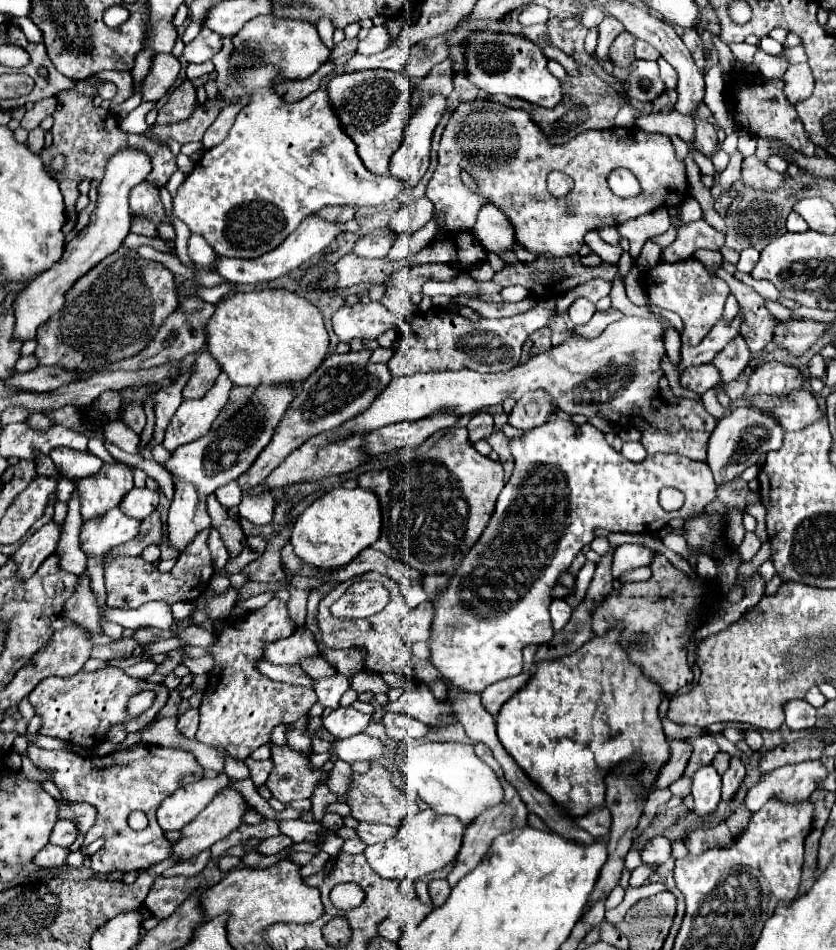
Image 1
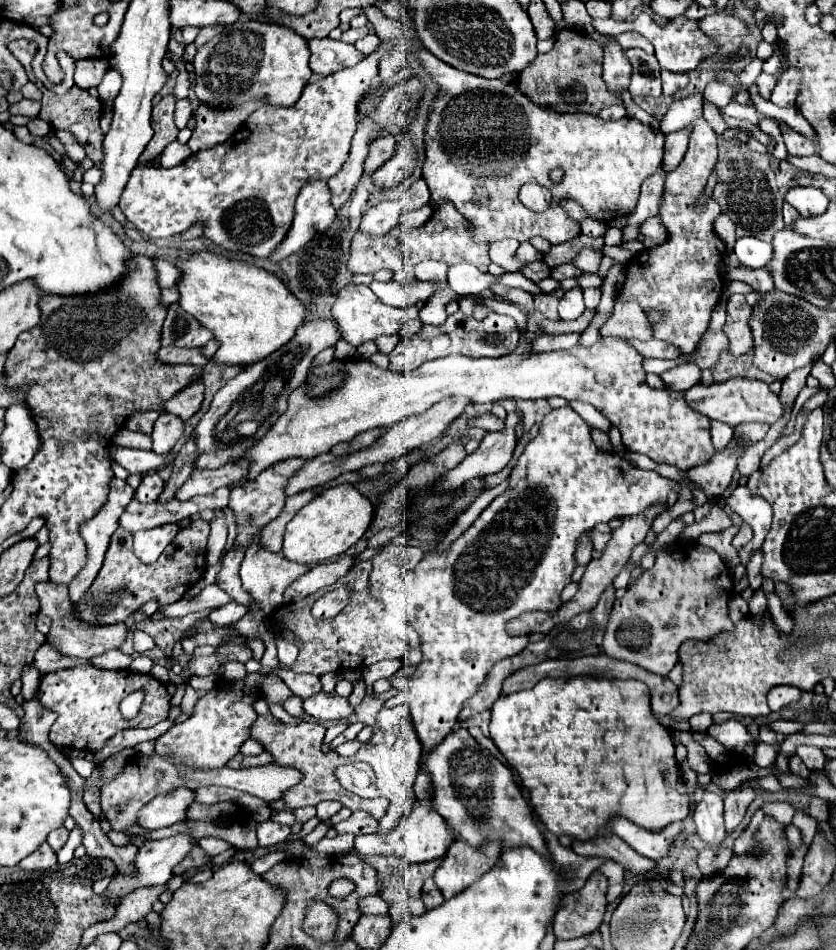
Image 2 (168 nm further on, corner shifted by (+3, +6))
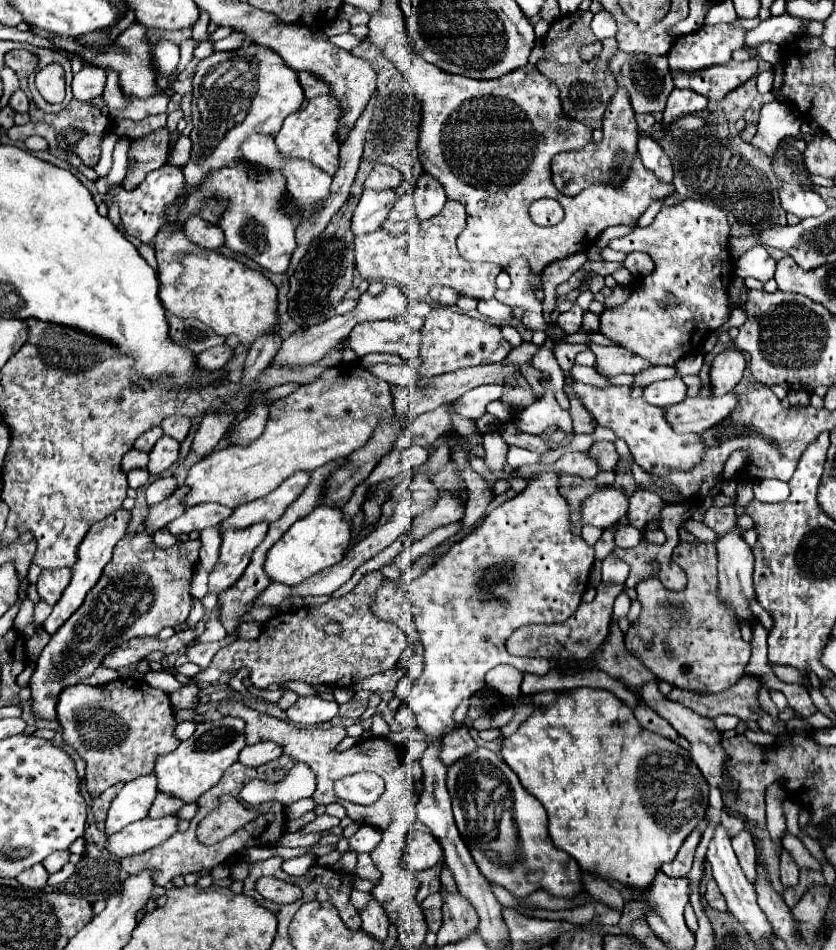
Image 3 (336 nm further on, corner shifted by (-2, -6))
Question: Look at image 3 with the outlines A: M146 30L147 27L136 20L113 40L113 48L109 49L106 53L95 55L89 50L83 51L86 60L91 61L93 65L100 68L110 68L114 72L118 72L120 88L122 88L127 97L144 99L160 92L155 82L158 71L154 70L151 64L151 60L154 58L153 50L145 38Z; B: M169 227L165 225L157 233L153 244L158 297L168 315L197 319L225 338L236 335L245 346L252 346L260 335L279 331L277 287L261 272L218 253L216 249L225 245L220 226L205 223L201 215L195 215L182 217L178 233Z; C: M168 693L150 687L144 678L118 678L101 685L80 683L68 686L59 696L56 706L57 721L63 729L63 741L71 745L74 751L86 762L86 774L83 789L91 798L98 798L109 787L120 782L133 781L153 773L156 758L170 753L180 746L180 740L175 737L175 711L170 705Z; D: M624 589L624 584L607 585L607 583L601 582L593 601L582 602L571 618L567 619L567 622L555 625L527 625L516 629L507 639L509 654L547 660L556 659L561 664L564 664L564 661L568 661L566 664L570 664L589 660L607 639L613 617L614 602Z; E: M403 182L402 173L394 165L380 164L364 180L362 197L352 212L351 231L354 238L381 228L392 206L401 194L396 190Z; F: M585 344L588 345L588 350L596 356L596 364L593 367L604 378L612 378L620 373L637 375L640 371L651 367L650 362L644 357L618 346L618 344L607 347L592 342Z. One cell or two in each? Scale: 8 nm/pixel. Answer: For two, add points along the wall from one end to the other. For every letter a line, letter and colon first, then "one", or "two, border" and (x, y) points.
A: one
B: two, border (187, 217), (184, 222), (185, 235), (193, 242), (215, 250)
C: one
D: one
E: two, border (365, 190), (380, 190), (395, 190)
F: one

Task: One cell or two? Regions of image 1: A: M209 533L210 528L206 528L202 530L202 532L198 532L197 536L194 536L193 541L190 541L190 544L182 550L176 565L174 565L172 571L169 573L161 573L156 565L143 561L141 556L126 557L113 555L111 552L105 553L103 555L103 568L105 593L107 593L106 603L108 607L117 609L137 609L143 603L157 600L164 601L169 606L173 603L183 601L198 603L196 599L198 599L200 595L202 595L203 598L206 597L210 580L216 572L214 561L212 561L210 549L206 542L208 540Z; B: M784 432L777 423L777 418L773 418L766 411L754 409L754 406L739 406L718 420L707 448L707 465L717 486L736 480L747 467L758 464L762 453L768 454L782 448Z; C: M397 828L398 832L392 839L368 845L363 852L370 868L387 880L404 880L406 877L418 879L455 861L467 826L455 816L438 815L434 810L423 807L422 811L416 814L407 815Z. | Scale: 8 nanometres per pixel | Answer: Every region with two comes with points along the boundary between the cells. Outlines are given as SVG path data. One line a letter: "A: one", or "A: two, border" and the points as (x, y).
A: one
B: one
C: one

